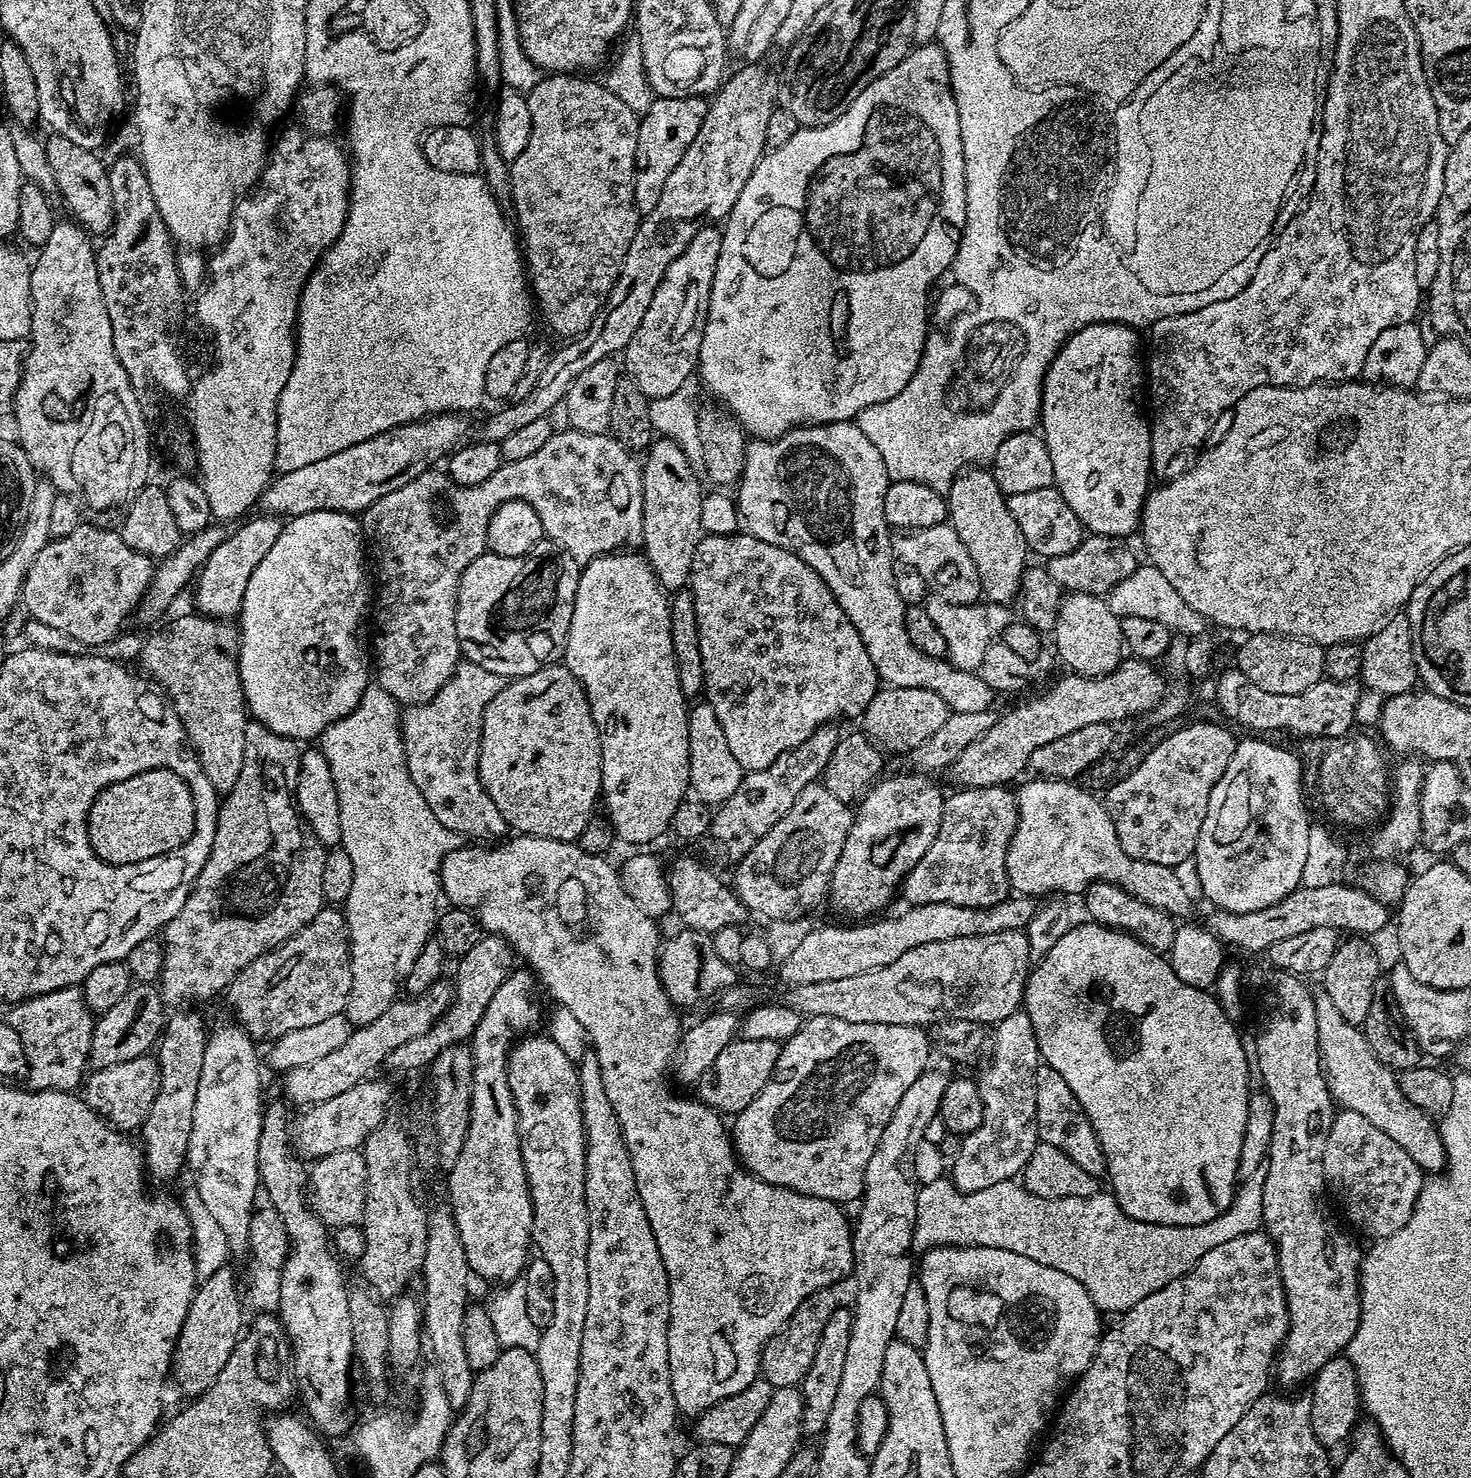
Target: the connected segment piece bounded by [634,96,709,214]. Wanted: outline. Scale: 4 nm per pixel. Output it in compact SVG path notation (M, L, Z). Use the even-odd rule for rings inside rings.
M662 96L653 99L651 106L640 116L634 174L634 202L637 212L643 214L658 206L658 198L662 198L662 189L666 186L666 178L674 174L674 166L682 162L682 154L690 150L690 142L694 142L698 130L702 130L708 105L709 101L702 96L686 98Z

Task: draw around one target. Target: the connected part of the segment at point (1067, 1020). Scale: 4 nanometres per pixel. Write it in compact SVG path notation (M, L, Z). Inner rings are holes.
M1089 922L1062 934L1050 954L1046 954L1046 958L1042 958L1029 971L1022 1008L1033 1023L1041 1061L1062 1074L1066 1086L1074 1090L1074 1098L1078 1098L1086 1118L1090 1118L1094 1134L1098 1134L1102 1154L1106 1154L1106 1180L1112 1183L1110 1191L1118 1206L1122 1206L1122 1210L1138 1222L1162 1226L1198 1226L1218 1218L1232 1203L1238 1187L1242 1134L1246 1134L1246 1106L1250 1089L1246 1054L1242 1054L1241 1033L1236 1032L1237 1025L1224 1012L1215 995L1203 987L1195 988L1187 980L1178 978L1171 963L1161 953L1138 942L1138 938Z

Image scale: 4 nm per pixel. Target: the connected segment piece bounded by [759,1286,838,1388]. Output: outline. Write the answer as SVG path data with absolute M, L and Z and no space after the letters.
M825 1286L820 1291L810 1294L794 1310L787 1324L773 1338L760 1354L760 1376L770 1382L773 1388L794 1388L803 1381L806 1370L810 1370L810 1362L814 1362L814 1353L818 1350L818 1342L822 1338L822 1330L826 1322L830 1322L830 1314L838 1307L838 1300L831 1287Z

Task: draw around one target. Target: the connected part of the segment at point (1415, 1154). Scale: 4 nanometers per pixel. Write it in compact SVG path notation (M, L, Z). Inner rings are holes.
M1317 991L1314 999L1318 1018L1320 1061L1324 1063L1324 1076L1328 1079L1328 1089L1332 1091L1333 1101L1341 1109L1354 1114L1362 1114L1362 1118L1374 1122L1374 1126L1378 1126L1378 1130L1390 1134L1390 1138L1394 1138L1394 1142L1398 1142L1398 1146L1402 1146L1406 1150L1406 1154L1410 1154L1410 1158L1414 1158L1416 1165L1425 1173L1443 1173L1444 1147L1437 1121L1433 1117L1427 1116L1422 1110L1418 1110L1418 1106L1414 1106L1414 1102L1410 1102L1410 1098L1406 1098L1406 1094L1402 1094L1397 1073L1386 1067L1376 1057L1374 1050L1370 1050L1370 1042L1366 1042L1363 1031L1357 1025L1346 1022L1346 1018L1342 1018L1341 1012L1334 1007L1334 1002L1330 1002L1330 998L1325 992Z

